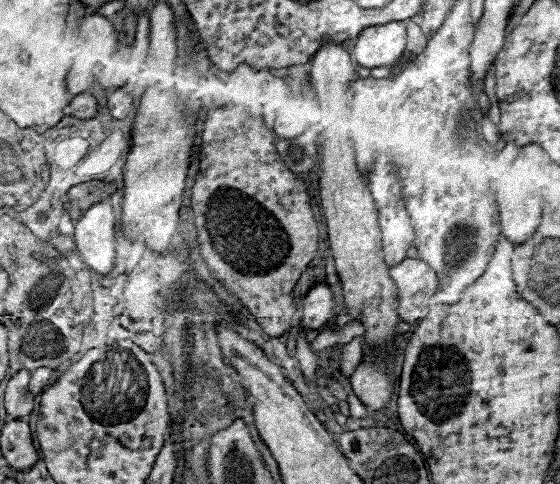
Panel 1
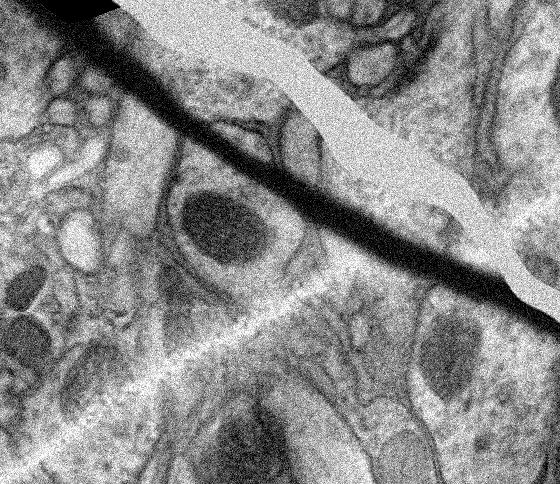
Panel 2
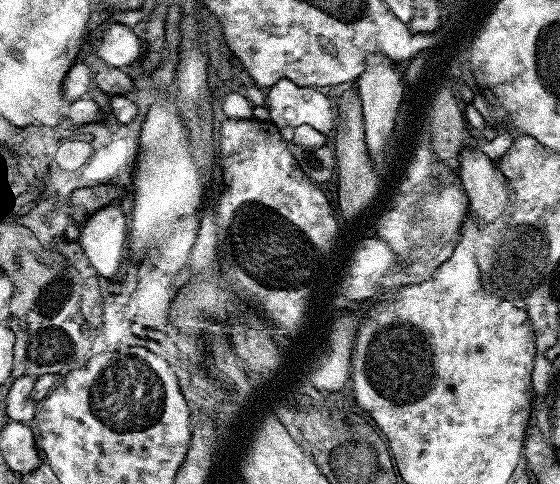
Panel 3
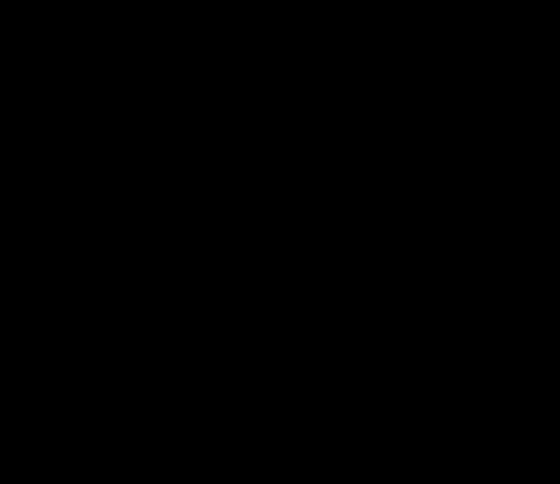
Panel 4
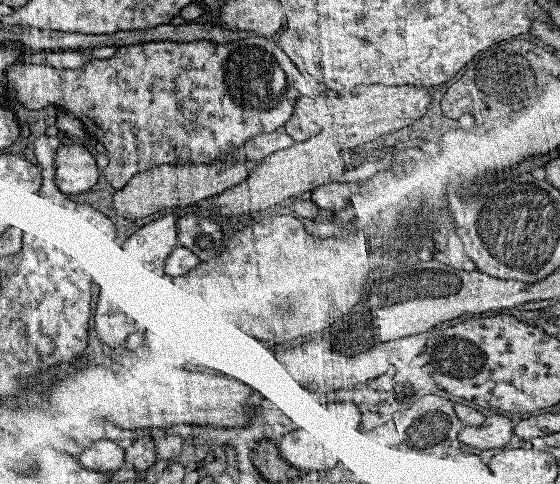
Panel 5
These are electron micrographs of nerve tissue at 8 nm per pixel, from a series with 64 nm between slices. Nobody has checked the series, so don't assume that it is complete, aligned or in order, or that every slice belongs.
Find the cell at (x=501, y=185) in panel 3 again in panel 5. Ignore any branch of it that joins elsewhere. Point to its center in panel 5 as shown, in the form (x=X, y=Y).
(x=251, y=9)

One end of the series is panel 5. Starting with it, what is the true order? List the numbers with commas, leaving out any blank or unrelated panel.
5, 2, 1, 3

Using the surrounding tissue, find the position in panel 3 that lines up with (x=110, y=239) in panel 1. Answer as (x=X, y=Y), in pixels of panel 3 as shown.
(x=122, y=246)

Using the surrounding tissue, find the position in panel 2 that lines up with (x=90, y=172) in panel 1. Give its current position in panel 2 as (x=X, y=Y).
(x=65, y=179)

